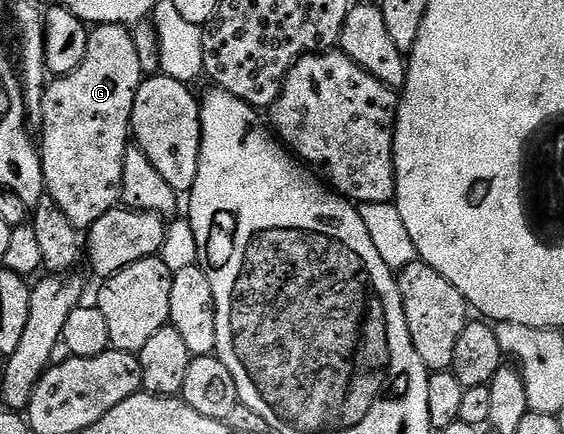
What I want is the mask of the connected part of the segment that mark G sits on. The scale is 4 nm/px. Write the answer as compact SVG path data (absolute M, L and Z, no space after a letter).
M98 25L89 32L86 43L86 59L74 71L70 71L64 77L58 77L47 82L44 97L40 101L38 116L40 116L40 137L38 133L38 148L40 151L40 162L44 172L44 188L47 196L58 203L66 219L74 223L76 228L84 231L94 224L102 215L106 215L111 209L117 208L122 201L122 182L124 179L124 156L130 147L130 130L132 128L132 112L134 111L134 95L138 95L138 87L146 70L140 62L140 53L136 50L136 41L131 37L129 30L123 25Z

